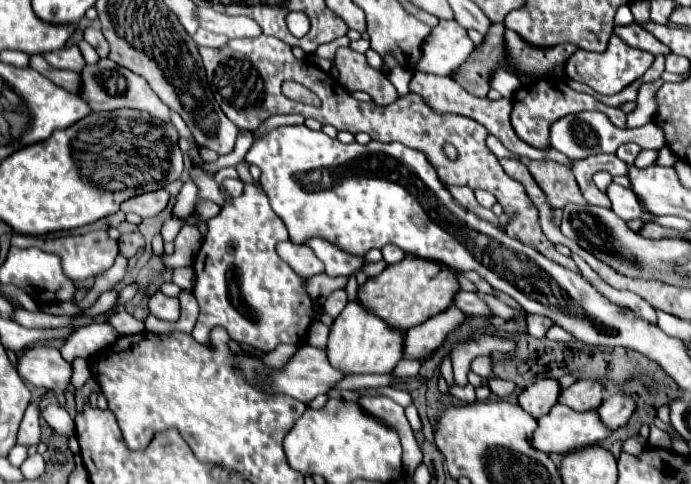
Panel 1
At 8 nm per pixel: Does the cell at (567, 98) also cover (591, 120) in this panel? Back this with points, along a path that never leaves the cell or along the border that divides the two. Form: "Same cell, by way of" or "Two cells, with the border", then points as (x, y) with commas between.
Two cells, with the border (551, 148), (550, 135), (552, 123), (564, 118), (566, 115), (578, 114), (582, 111), (601, 111), (608, 115), (616, 127), (626, 128)

